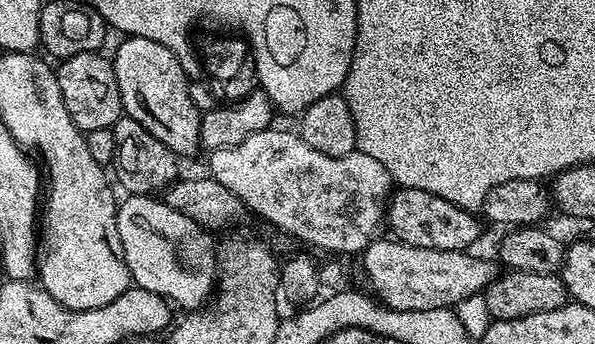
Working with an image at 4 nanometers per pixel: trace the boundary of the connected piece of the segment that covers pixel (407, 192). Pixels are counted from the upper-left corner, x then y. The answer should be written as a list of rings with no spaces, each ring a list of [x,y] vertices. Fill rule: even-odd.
[[[404,187],[396,190],[390,196],[388,207],[385,209],[385,219],[391,222],[394,238],[413,245],[414,247],[420,247],[421,249],[441,249],[442,251],[467,251],[479,239],[479,223],[474,219],[472,212],[466,207],[459,207],[455,203],[445,201],[445,197],[440,195],[434,195],[429,193],[425,189],[413,189],[412,187]]]

